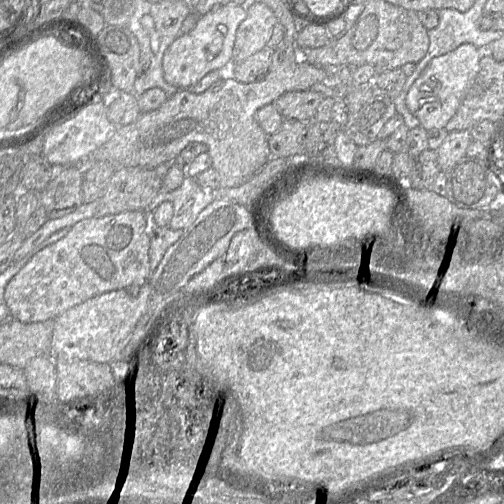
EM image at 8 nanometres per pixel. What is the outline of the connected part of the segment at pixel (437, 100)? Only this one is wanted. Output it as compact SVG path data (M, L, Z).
M462 44L451 52L433 58L413 83L406 96L406 105L426 131L446 128L474 84L483 52L473 44Z

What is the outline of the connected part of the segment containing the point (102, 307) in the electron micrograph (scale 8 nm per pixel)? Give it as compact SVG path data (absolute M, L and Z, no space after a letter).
M147 281L140 287L137 296L131 296L125 289L117 289L94 296L81 304L69 308L54 319L54 330L47 355L54 359L80 359L96 363L110 363L116 354L126 345L139 319L148 308L151 285Z

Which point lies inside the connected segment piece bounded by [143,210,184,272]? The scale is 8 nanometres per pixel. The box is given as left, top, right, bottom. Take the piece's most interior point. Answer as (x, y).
(160, 238)

